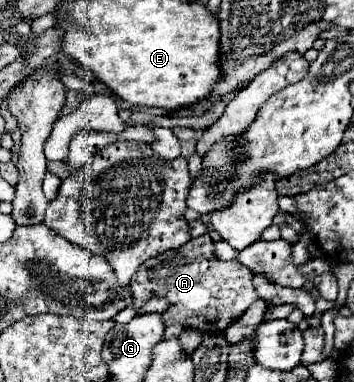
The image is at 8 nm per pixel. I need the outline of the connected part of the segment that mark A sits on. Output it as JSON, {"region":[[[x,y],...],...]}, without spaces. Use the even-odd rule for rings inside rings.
{"region":[[[191,241],[185,247],[145,261],[131,277],[133,307],[139,309],[151,297],[165,297],[171,303],[171,307],[161,315],[165,325],[181,323],[205,333],[223,333],[249,309],[253,301],[259,299],[259,295],[253,287],[253,275],[245,265],[239,261],[213,259],[209,253],[197,253],[197,245],[199,243]]]}

